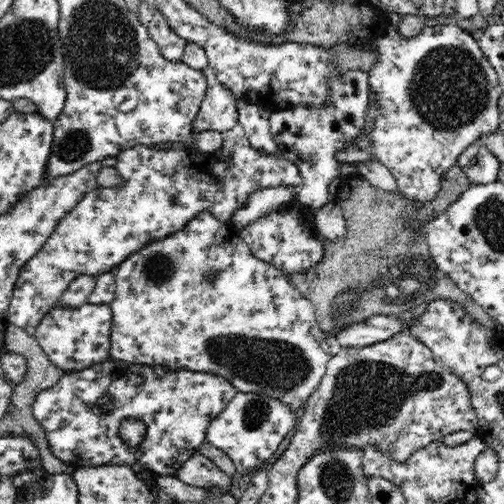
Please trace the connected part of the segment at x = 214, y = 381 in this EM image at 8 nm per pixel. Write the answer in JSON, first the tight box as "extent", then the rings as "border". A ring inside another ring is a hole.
{"extent":[32,359,239,477],"border":[[[112,359],[82,371],[64,372],[57,384],[36,394],[32,413],[44,427],[50,451],[59,460],[75,466],[130,466],[145,468],[151,474],[174,477],[184,462],[198,452],[205,441],[210,422],[222,412],[239,391],[232,383],[210,372],[168,371],[164,367],[127,364]],[[126,419],[140,419],[146,426],[146,438],[134,450],[118,436],[120,423]]]}

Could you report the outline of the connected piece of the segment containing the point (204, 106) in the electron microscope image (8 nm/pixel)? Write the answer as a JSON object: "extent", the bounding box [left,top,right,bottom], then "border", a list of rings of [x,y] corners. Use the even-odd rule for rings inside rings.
{"extent":[192,83,239,132],"border":[[[222,83],[210,86],[200,104],[192,129],[194,131],[213,130],[224,132],[239,124],[236,100],[238,97]]]}

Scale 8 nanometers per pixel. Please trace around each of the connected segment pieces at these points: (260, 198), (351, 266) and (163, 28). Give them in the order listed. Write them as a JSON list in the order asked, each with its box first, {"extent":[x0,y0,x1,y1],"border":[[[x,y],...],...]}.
[{"extent":[230,185,298,230],"border":[[[282,185],[252,192],[248,202],[244,206],[240,206],[238,210],[234,210],[234,216],[230,220],[231,224],[234,224],[240,230],[283,203],[290,203],[296,196],[298,187]]]},{"extent":[305,164,503,333],"border":[[[458,164],[446,170],[440,179],[442,188],[436,192],[436,198],[430,202],[424,200],[416,207],[407,202],[404,193],[376,188],[361,175],[342,177],[342,192],[336,194],[333,202],[346,217],[348,234],[342,241],[324,244],[325,254],[315,266],[314,276],[308,280],[309,292],[305,295],[314,305],[317,324],[324,333],[336,333],[370,316],[402,314],[438,298],[461,304],[484,327],[503,330],[498,321],[438,270],[421,227],[408,228],[405,224],[410,219],[424,226],[446,211],[472,185]]]},{"extent":[139,1,187,61],"border":[[[142,1],[139,5],[139,18],[148,29],[150,37],[156,41],[162,56],[169,61],[181,61],[187,40],[180,38],[167,23],[167,18],[155,7]]]}]

